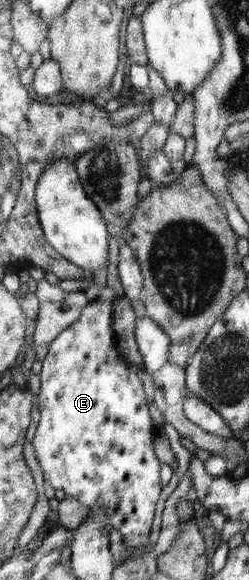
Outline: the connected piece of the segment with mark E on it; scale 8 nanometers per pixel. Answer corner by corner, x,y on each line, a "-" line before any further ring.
98,300
88,302
88,305
82,309
78,319
66,329
62,331
54,341
49,344
48,353
42,361
42,371
38,380
41,382
39,405
40,421
32,440
34,453
44,475
46,485
50,485
54,489
62,489
65,495
77,499
84,507
95,507
101,505
108,515
109,524
121,533
123,542
140,550
144,544
148,542
148,536
152,531
152,520
154,519
154,509
156,509
156,501
160,499
160,461
156,459
154,451
154,423
152,423
152,413
148,413
148,405
146,405
147,395
144,395
144,387
142,387
142,375
144,369
140,365
131,365
126,363
118,349
116,349
115,335
113,333
112,322
112,300

